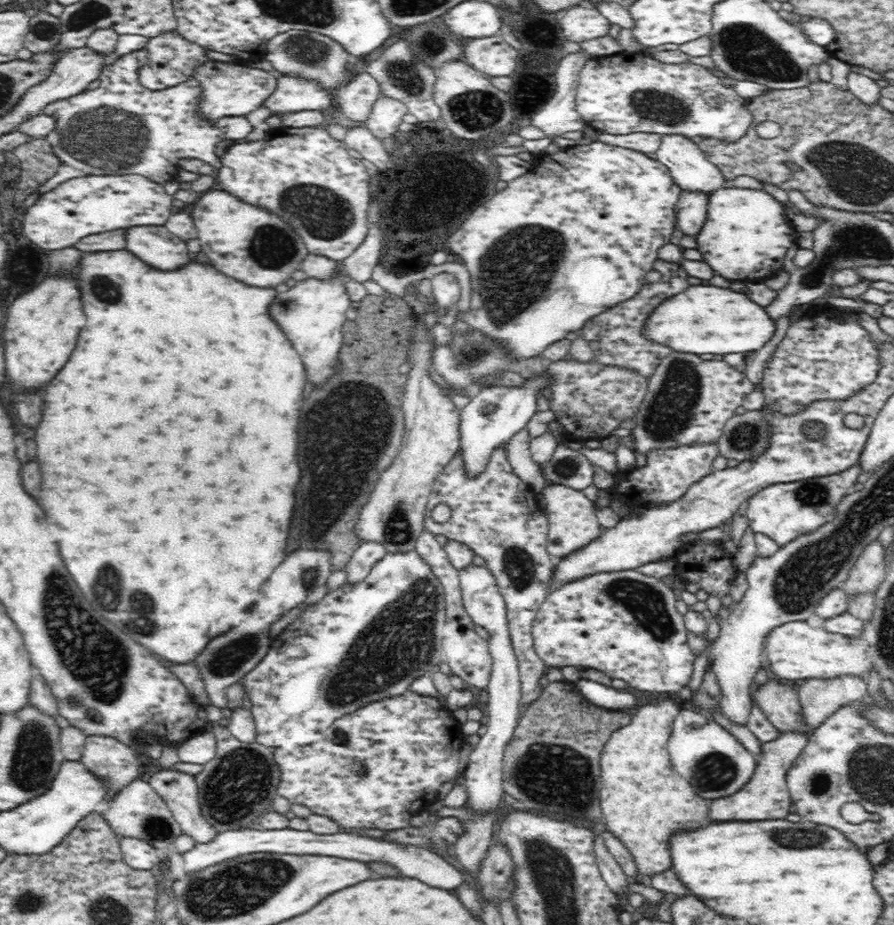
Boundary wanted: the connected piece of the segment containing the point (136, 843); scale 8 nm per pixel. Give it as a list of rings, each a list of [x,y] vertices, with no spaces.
[[[124,836],[119,838],[119,843],[123,860],[132,869],[150,871],[161,862],[156,849],[144,840]]]

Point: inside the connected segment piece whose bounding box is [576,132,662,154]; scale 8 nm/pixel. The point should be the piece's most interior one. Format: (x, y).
(644, 143)

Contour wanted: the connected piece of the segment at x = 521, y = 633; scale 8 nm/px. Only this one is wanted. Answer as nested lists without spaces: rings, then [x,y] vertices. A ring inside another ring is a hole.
[[[508,441],[496,445],[487,463],[476,474],[468,472],[461,450],[456,453],[434,481],[425,506],[424,523],[426,529],[435,535],[442,534],[450,540],[465,544],[475,554],[482,556],[485,566],[495,577],[499,595],[506,605],[511,648],[518,661],[521,687],[519,704],[525,708],[536,702],[543,691],[538,680],[547,666],[534,648],[531,630],[537,608],[554,589],[557,561],[547,551],[547,518],[544,518],[542,512],[532,512],[538,510],[536,496],[524,498],[526,494],[532,494],[533,490],[513,471],[509,463],[508,446]],[[437,504],[450,507],[451,516],[447,522],[435,522],[430,516]]]

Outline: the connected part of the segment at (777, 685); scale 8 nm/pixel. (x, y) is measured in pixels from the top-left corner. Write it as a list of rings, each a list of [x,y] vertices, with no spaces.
[[[780,679],[767,680],[760,686],[751,698],[756,701],[758,708],[762,709],[766,718],[781,732],[798,732],[806,734],[807,738],[812,735],[805,716],[802,715],[799,696],[792,682],[782,682]]]

